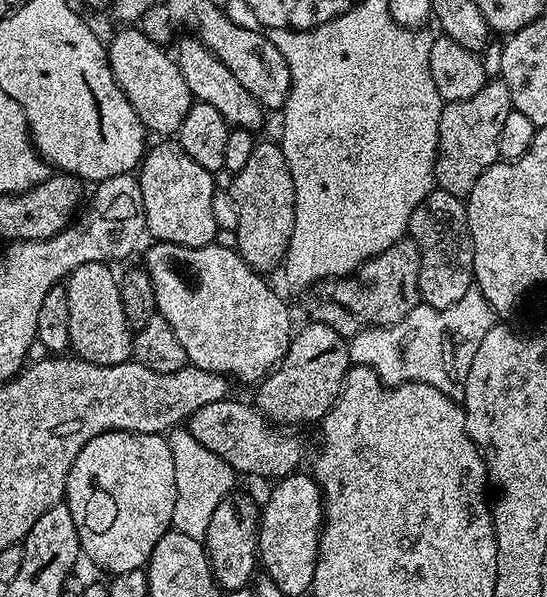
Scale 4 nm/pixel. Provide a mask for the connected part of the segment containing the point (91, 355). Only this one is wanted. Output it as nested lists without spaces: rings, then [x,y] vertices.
[[[85,263],[70,272],[64,286],[68,297],[70,347],[77,358],[111,367],[127,362],[132,355],[132,332],[120,301],[120,279],[108,263]]]

